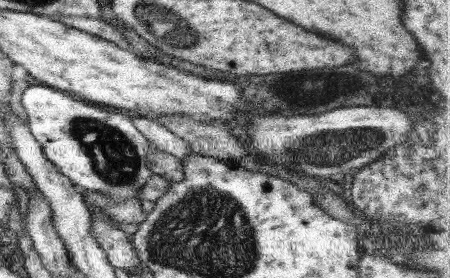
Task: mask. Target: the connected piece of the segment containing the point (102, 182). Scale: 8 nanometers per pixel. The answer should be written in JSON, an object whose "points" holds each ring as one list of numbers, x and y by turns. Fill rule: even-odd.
{"points":[[39,83,29,85,20,98,22,108,28,116,27,126,36,140,42,145,44,155,58,167,58,171,68,177,80,190,98,191,112,197,112,201,136,198,138,189,146,183,148,177,154,174,146,160,150,150,148,138,138,131,129,113,122,110,112,110,80,100,74,95,50,88]]}

